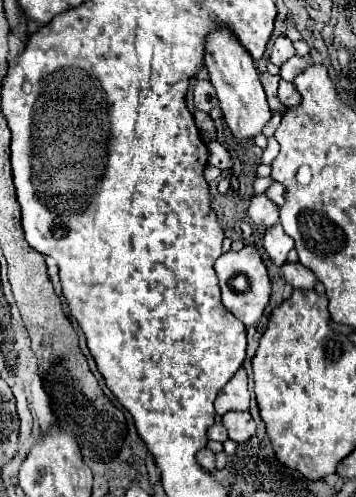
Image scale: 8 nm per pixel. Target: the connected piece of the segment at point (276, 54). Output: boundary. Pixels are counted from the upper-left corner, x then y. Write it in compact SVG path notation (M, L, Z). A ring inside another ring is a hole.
M279 36L273 44L273 50L271 50L271 62L275 66L281 66L285 60L289 60L291 56L295 56L295 48L291 44L291 40L287 36Z

